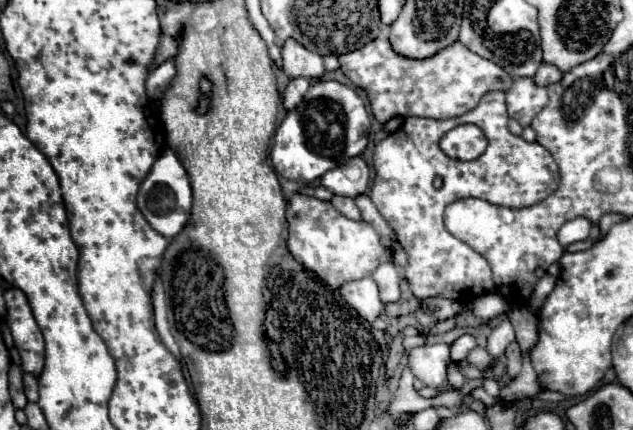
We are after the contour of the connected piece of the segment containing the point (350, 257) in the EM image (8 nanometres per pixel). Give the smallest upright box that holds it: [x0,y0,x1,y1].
[286,194,384,288]

